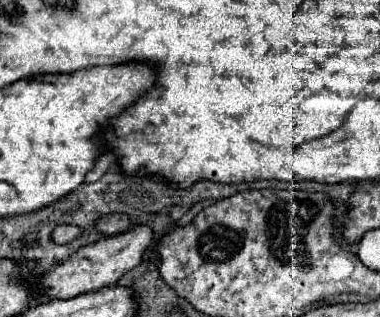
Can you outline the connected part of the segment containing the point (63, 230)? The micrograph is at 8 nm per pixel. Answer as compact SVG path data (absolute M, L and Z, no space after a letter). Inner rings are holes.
M63 225L63 227L59 227L59 229L53 231L53 241L55 243L69 243L75 237L79 237L81 233L83 233L83 229L77 227L77 225Z

